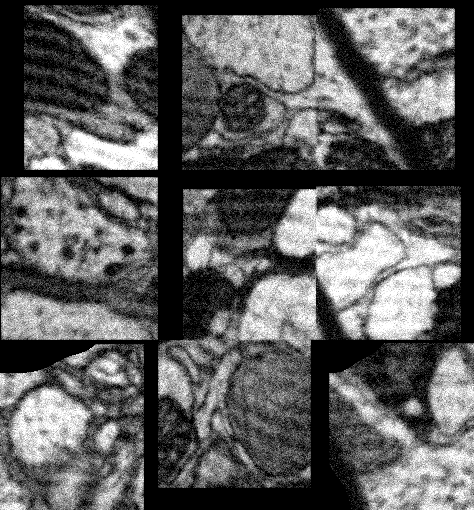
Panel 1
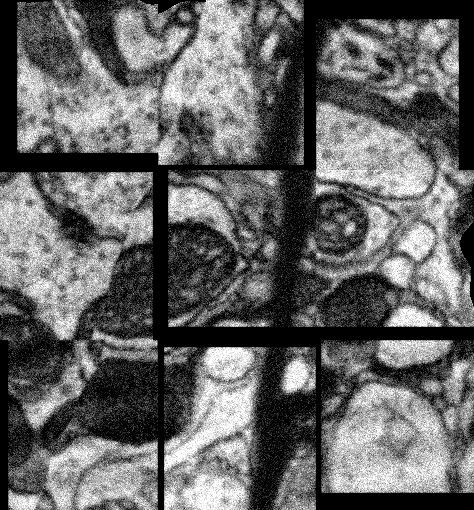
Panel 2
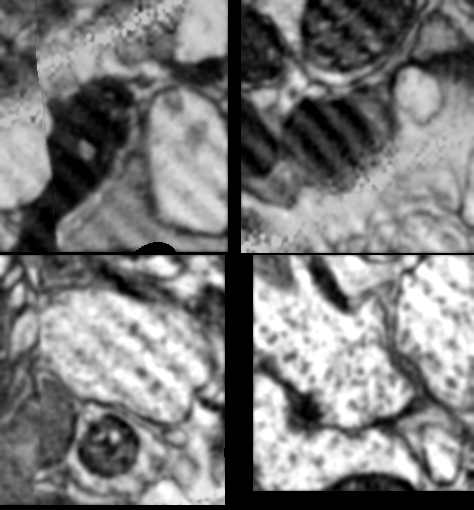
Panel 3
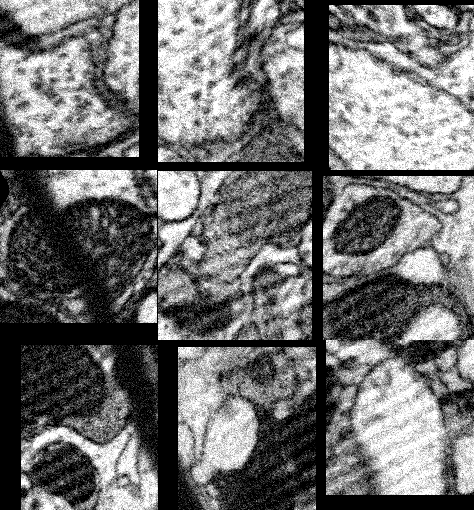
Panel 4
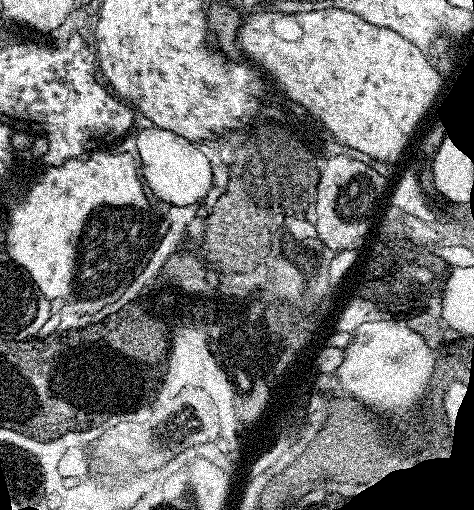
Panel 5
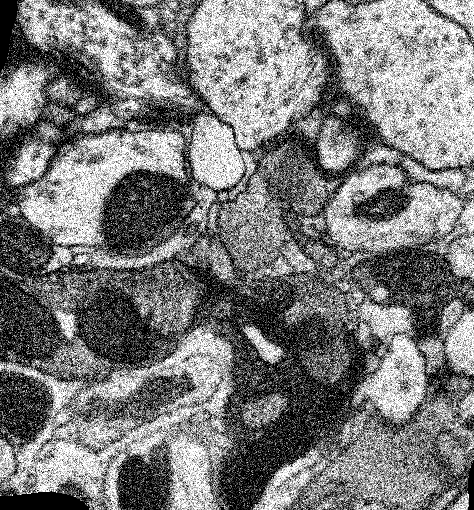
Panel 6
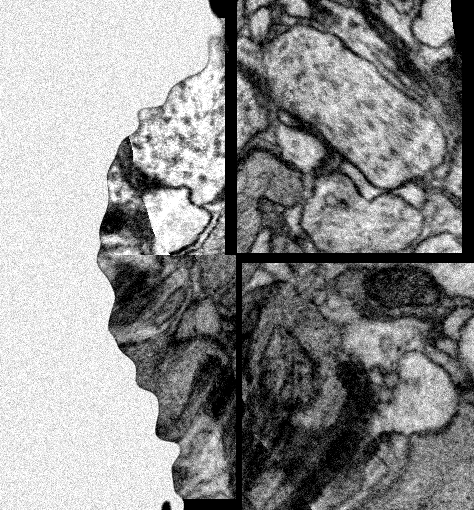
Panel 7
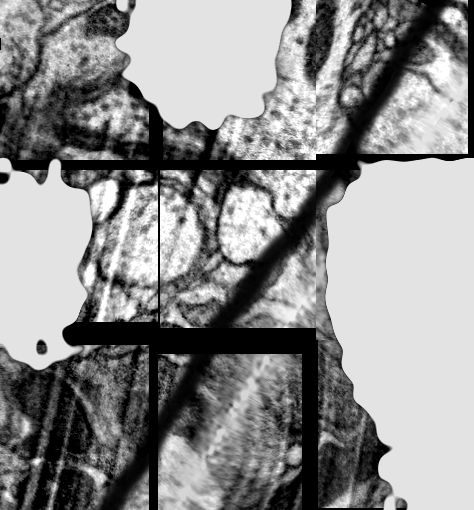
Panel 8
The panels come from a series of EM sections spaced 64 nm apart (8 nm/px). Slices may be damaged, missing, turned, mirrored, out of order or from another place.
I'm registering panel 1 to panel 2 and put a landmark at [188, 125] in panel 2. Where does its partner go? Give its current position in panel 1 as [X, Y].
[27, 500]

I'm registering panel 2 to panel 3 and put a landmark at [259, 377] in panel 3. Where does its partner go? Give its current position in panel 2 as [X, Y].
[13, 194]

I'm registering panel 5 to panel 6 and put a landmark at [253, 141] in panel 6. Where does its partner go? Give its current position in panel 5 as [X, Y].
[214, 139]

